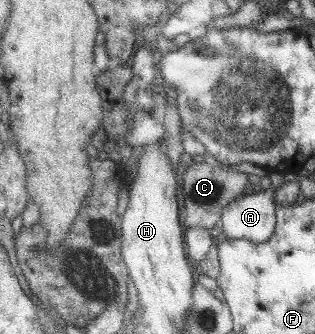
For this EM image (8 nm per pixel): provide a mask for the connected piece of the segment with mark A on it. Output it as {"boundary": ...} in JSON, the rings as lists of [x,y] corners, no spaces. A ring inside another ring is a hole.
{"boundary":[[[272,186],[257,194],[248,191],[228,202],[218,220],[225,236],[254,243],[266,242],[275,228],[274,191]]]}

